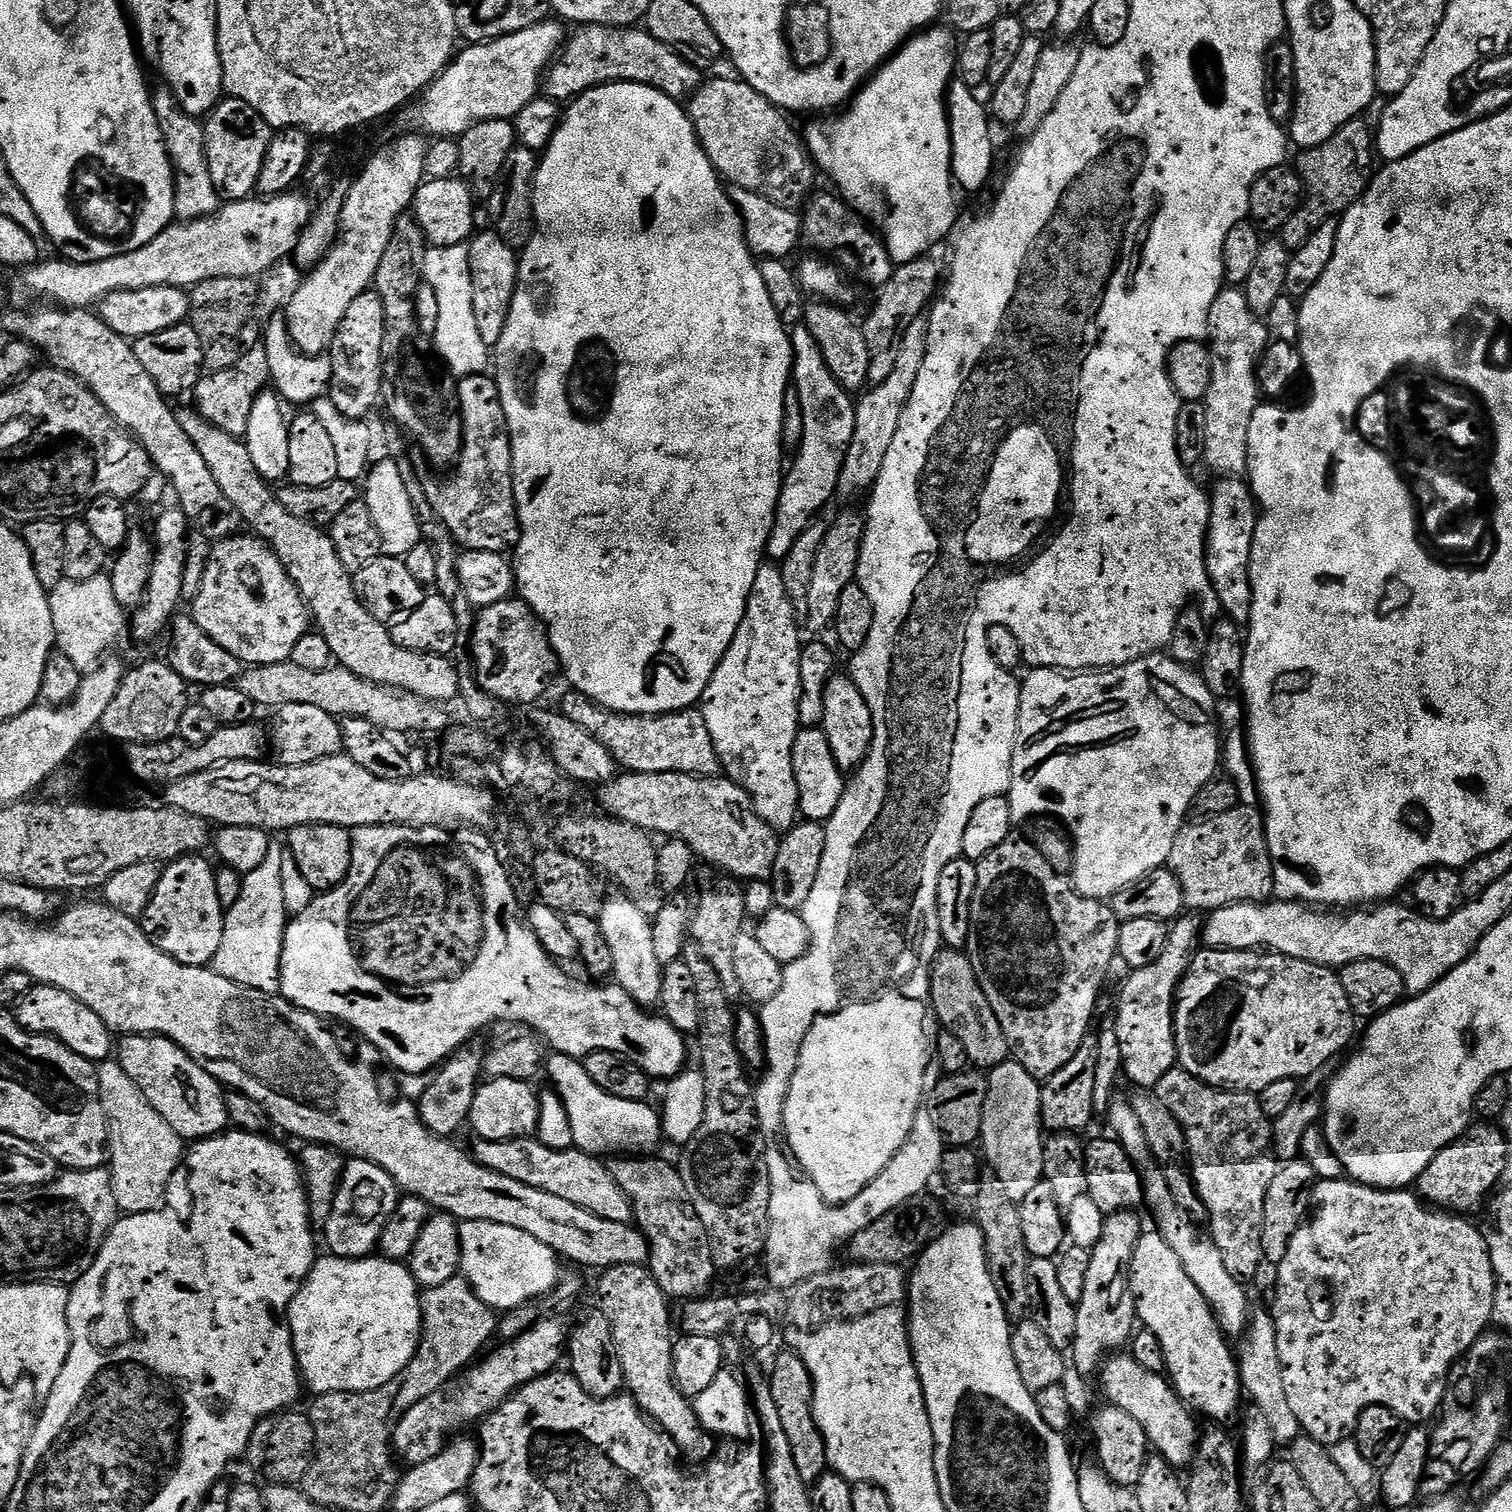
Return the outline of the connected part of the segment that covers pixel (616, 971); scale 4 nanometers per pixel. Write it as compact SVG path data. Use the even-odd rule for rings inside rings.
M619 899L606 901L604 909L598 912L600 932L604 935L604 941L612 959L610 972L615 983L619 984L622 990L626 990L626 994L630 994L630 998L634 998L636 1004L648 1010L659 1005L662 990L660 977L662 966L656 961L654 954L652 920L646 914L642 914L642 910L638 910L632 900Z

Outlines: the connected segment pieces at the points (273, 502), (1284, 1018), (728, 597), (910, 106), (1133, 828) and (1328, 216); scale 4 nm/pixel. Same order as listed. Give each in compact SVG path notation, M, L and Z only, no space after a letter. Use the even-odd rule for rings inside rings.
M195 410L177 411L176 417L182 430L186 430L186 438L198 446L198 454L202 454L206 466L210 466L214 482L218 482L222 494L226 494L238 510L241 521L247 527L249 524L253 528L249 529L270 545L295 582L296 591L306 601L315 627L329 643L333 661L358 674L358 678L398 688L429 704L443 705L448 702L444 700L454 699L460 688L460 676L451 664L453 661L447 656L406 650L393 642L389 625L376 620L356 595L353 573L338 558L331 535L310 522L302 522L302 518L294 518L294 514L280 504L274 492L268 489L271 488L269 481L263 480L258 470L254 470L250 450L243 439L206 422Z
M1204 950L1192 957L1192 964L1180 979L1180 987L1176 990L1176 1003L1172 1014L1172 1025L1176 1027L1176 1047L1178 1064L1184 1071L1203 1084L1212 1088L1222 1088L1230 1092L1250 1092L1258 1094L1271 1086L1273 1082L1283 1080L1303 1081L1303 1076L1312 1076L1319 1068L1324 1068L1348 1043L1356 1032L1358 1017L1352 1011L1350 1000L1342 990L1339 975L1333 969L1322 964L1311 964L1298 958L1290 958L1279 954L1261 954L1259 951L1235 952L1234 950Z
M603 84L576 97L567 105L560 125L556 127L551 142L538 160L536 183L532 185L532 240L519 253L516 293L512 299L510 314L506 318L506 326L502 330L502 338L498 338L494 345L494 379L500 391L500 405L506 414L508 435L512 437L512 499L516 502L516 513L520 523L520 542L514 549L515 591L519 599L525 600L532 607L533 614L544 625L548 642L552 645L562 669L562 676L572 683L569 685L586 698L590 698L593 704L599 704L609 712L621 712L624 716L661 716L671 712L684 712L699 705L704 699L704 691L710 678L714 678L714 670L718 670L726 650L730 650L734 642L734 634L738 634L738 626L746 614L754 578L760 565L765 563L770 530L774 526L774 514L780 497L780 486L784 483L786 475L784 396L790 391L792 379L792 336L780 320L780 315L774 310L770 296L766 294L766 284L762 282L757 257L753 256L744 241L744 225L740 214L732 207L729 193L726 188L724 192L723 187L725 188L725 185L714 170L710 158L706 158L681 101L671 100L666 94L641 84Z
M940 26L913 35L891 60L881 64L868 83L852 97L846 110L831 118L813 119L816 121L802 132L813 165L832 179L839 199L875 229L896 266L927 257L931 253L928 251L938 247L948 235L951 237L957 227L956 196L952 193L952 131L946 107L958 55L952 39L953 33L943 32Z
M1163 651L1153 652L1150 656L1143 656L1129 664L1123 664L1117 668L1106 668L1103 670L1088 670L1083 674L1069 674L1064 670L1054 668L1032 668L1028 677L1023 677L1020 686L1020 709L1018 710L1018 730L1016 731L1016 745L1014 746L1014 754L1012 755L1012 781L1006 793L1008 797L1008 805L1010 806L1010 814L1013 821L1024 822L1031 821L1033 816L1044 816L1046 813L1057 813L1058 819L1063 822L1065 827L1072 832L1072 843L1076 845L1076 861L1074 862L1074 870L1070 877L1075 889L1080 895L1090 898L1091 900L1107 901L1115 892L1122 890L1126 886L1130 886L1134 882L1138 882L1138 878L1142 878L1146 874L1150 874L1155 868L1165 867L1170 858L1170 850L1174 846L1174 838L1178 838L1180 829L1185 827L1186 821L1189 819L1190 813L1193 811L1194 805L1197 803L1202 786L1209 784L1217 775L1216 767L1221 767L1222 752L1220 756L1220 728L1216 725L1216 704L1217 697L1213 696L1212 691L1206 686L1203 675L1199 671L1193 670L1189 665L1179 664L1173 656L1165 654Z
M1363 119L1351 120L1342 126L1329 140L1313 148L1305 148L1299 153L1300 161L1294 164L1304 184L1304 194L1300 207L1283 226L1282 239L1290 250L1301 248L1327 220L1336 220L1358 197L1367 190L1374 175L1374 132L1364 125Z

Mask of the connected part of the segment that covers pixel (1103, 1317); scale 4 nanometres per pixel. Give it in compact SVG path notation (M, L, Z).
M1125 1210L1123 1212L1114 1212L1105 1215L1101 1238L1091 1249L1090 1255L1087 1257L1088 1269L1086 1270L1086 1280L1082 1291L1082 1298L1080 1303L1075 1305L1076 1334L1070 1341L1070 1347L1072 1347L1072 1356L1070 1352L1071 1367L1073 1364L1084 1376L1090 1375L1096 1367L1097 1371L1109 1357L1119 1353L1121 1349L1123 1349L1120 1347L1122 1347L1124 1343L1125 1347L1125 1345L1133 1339L1134 1330L1132 1330L1132 1327L1137 1327L1138 1324L1135 1304L1126 1302L1126 1297L1130 1292L1128 1286L1128 1273L1132 1271L1134 1250L1142 1235L1140 1220L1135 1216L1136 1214L1135 1211Z

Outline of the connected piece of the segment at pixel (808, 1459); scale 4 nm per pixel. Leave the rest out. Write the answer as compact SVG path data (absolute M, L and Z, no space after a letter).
M791 1351L788 1352L777 1358L768 1376L768 1385L774 1406L778 1406L778 1414L782 1418L782 1430L786 1430L786 1438L790 1440L794 1466L798 1466L798 1474L805 1485L812 1486L829 1471L828 1455L824 1449L824 1439L816 1428L816 1419L812 1417L812 1381L808 1379L804 1365Z

